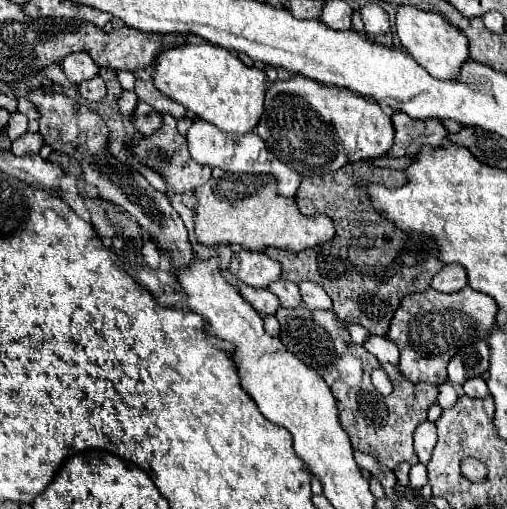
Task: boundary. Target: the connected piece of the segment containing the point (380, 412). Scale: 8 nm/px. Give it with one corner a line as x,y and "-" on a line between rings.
296,306
296,308
278,308
276,312
276,318
280,322
280,340
282,344
286,346
288,352
292,352
294,356
298,356
302,362
310,364
324,380
326,384
330,386
334,398
336,398
336,408
338,408
338,418
340,418
340,424
342,428
346,430
346,434
350,436
350,442
354,448
374,456
382,466
394,470
396,464
400,462
410,462
410,464
416,464
418,462
418,456
414,452
414,440
412,440
412,434
416,430
418,424
422,424
426,420
426,410
432,402
436,402
436,386
428,384
428,382
410,382
406,380
400,372
398,372
398,366
396,364
384,364
382,368
386,370
386,374
390,376
392,384
394,384
394,392
390,396
382,396
378,394
378,390
372,386
370,382
370,374
374,368
378,368
378,360
376,356
372,356
364,346
352,342
350,334
346,328
340,328
340,322
336,320
334,312
332,310
308,310
304,306

